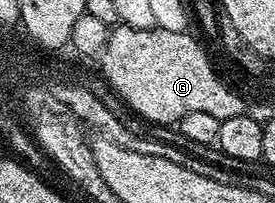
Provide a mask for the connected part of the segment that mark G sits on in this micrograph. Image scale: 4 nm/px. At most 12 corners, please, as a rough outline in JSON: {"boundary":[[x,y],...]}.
{"boundary":[[118,24],[101,77],[131,115],[240,116],[190,32]]}

